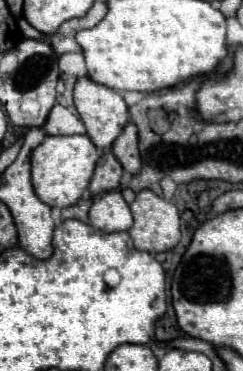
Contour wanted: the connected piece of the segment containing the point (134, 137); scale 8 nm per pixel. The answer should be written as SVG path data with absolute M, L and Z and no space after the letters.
M128 122L124 126L122 134L112 144L112 152L120 160L124 170L128 170L132 174L136 174L140 170L142 162L140 162L140 152L138 152L138 130L136 130L134 122Z

